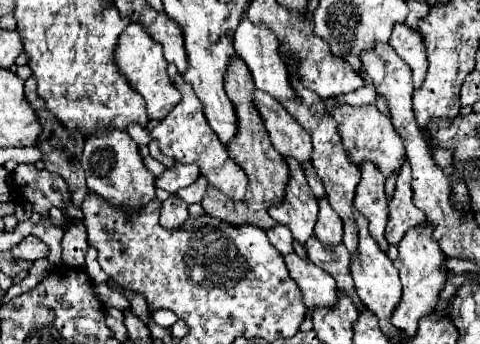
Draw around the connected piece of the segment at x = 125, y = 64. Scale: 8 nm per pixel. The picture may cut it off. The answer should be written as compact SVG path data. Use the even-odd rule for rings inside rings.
M130 23L120 35L118 49L116 49L116 65L128 77L130 85L144 97L146 107L148 107L148 119L152 121L164 119L168 111L172 111L172 107L176 107L176 103L180 101L180 91L176 89L176 85L170 81L166 73L168 63L162 55L162 47L148 35L148 31L142 25Z

